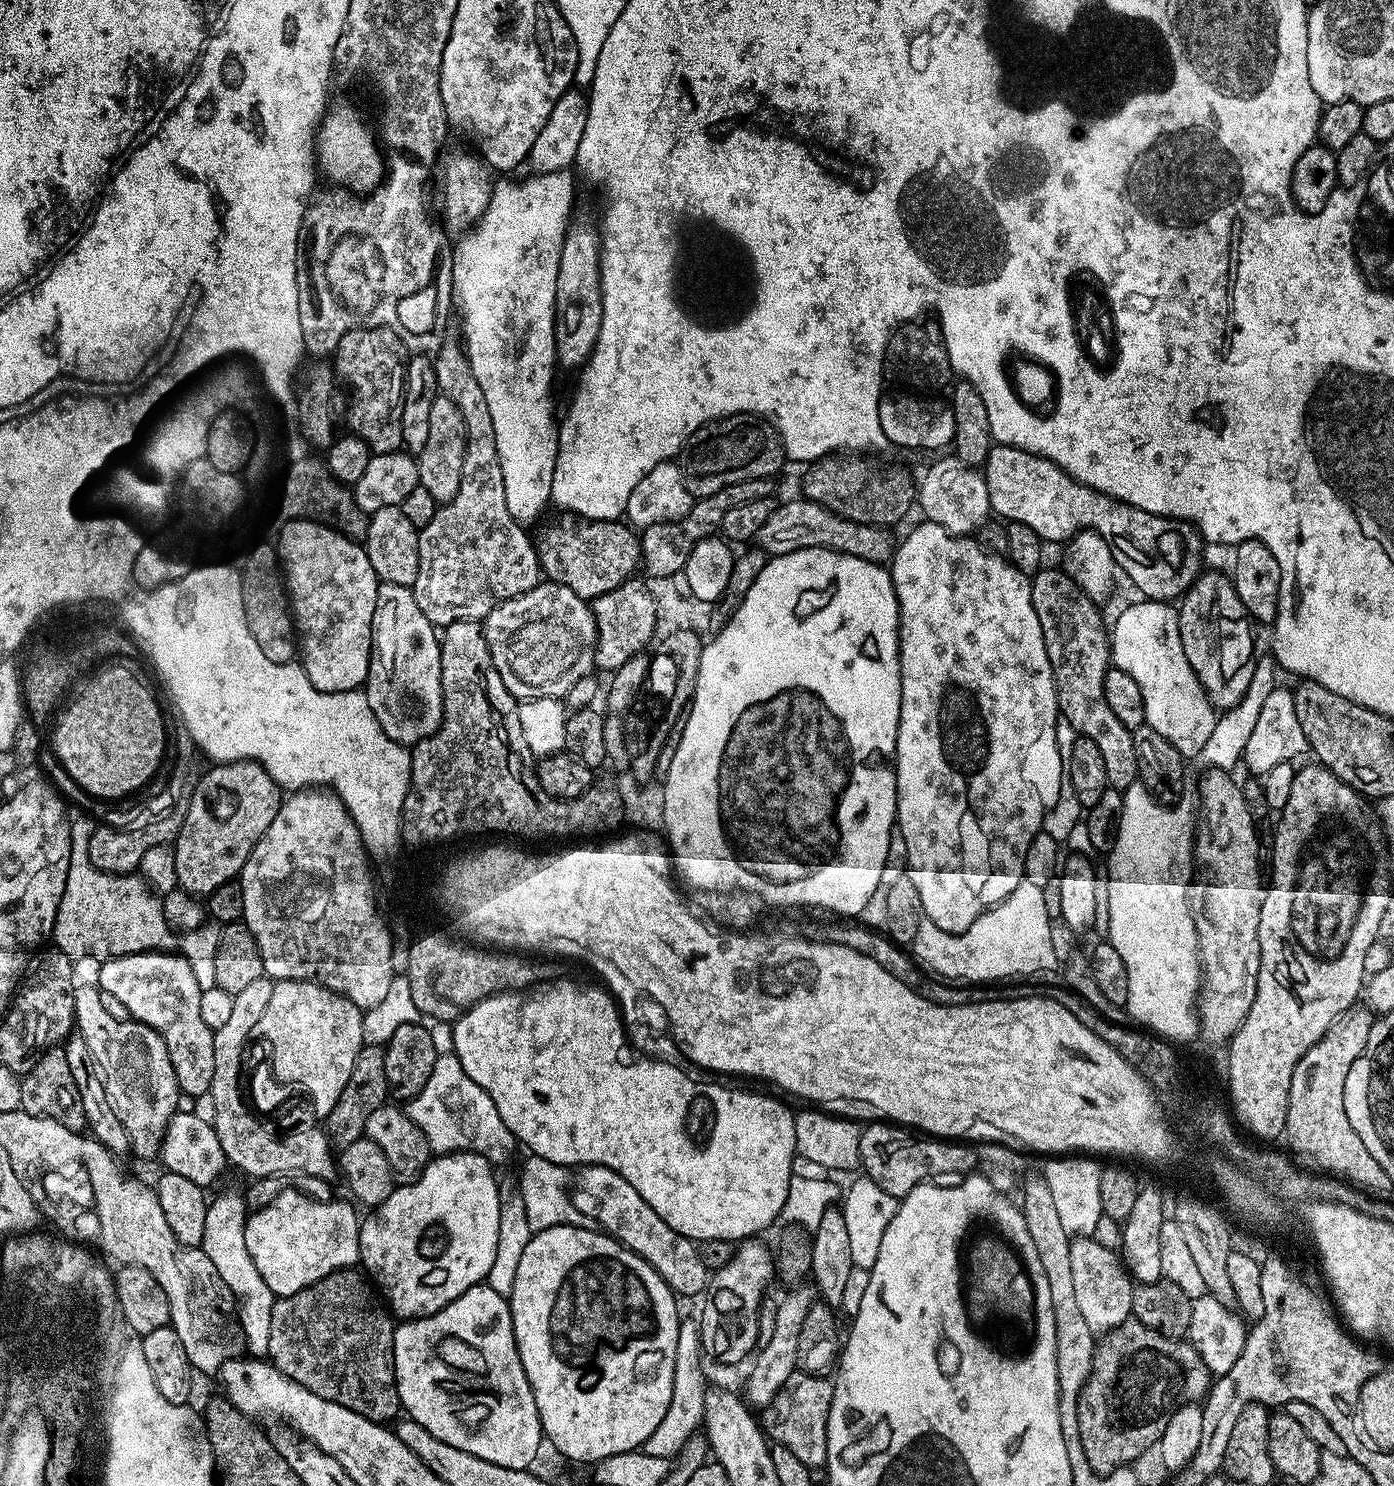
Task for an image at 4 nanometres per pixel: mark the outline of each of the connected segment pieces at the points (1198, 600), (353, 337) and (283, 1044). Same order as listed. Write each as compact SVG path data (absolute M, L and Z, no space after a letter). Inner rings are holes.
M1201 571L1179 601L1180 637L1186 662L1194 670L1207 703L1217 710L1238 705L1253 677L1252 627L1246 606L1238 598L1232 577L1225 572ZM1181 603L1181 604L1180 604Z
M357 326L351 328L338 342L334 353L334 372L352 387L352 397L348 400L347 431L357 436L374 454L399 452L402 448L402 406L404 390L404 370L406 367L406 345L399 333L388 326Z
M278 980L270 990L270 1003L266 1006L266 1014L260 1019L264 1024L264 1032L268 1032L268 1040L276 1044L276 1064L283 1076L291 1080L301 1080L305 1086L312 1088L307 1099L311 1103L330 1106L338 1102L346 1082L350 1082L350 1070L354 1070L354 1058L358 1058L360 1049L364 1047L362 1022L364 1012L354 1002L350 1002L337 992L323 988L312 980Z

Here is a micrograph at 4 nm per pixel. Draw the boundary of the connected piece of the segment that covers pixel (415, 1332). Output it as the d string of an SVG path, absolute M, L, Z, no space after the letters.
M487 1282L476 1284L470 1290L466 1290L454 1302L450 1302L442 1310L438 1310L432 1316L422 1316L414 1320L406 1320L395 1325L396 1333L394 1334L394 1370L396 1371L396 1389L400 1395L400 1407L414 1422L418 1422L418 1426L422 1426L426 1430L430 1430L430 1434L434 1434L434 1438L442 1438L442 1442L447 1442L450 1446L458 1446L458 1450L466 1450L466 1454L474 1454L474 1458L482 1458L486 1462L494 1462L494 1466L506 1466L507 1468L523 1468L527 1469L532 1466L536 1460L536 1455L540 1452L540 1440L542 1444L542 1433L540 1431L540 1419L538 1418L538 1406L534 1402L534 1394L530 1390L530 1382L526 1378L526 1370L522 1370L522 1358L518 1358L518 1346L514 1338L514 1330L512 1329L512 1305L502 1294L498 1294L498 1290L494 1290Z

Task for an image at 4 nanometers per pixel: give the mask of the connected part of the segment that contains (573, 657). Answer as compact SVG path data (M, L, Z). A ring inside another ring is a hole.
M551 582L538 583L526 594L503 600L494 610L490 610L490 614L485 616L482 621L482 627L486 638L486 646L490 648L490 658L494 662L494 670L498 670L498 674L502 674L502 682L506 686L506 690L510 690L510 694L515 696L517 701L537 700L547 696L567 697L570 686L574 686L574 682L593 675L596 662L596 623L594 622L594 614L589 601L583 600L578 594L574 594L574 590L570 590L570 586L562 586Z

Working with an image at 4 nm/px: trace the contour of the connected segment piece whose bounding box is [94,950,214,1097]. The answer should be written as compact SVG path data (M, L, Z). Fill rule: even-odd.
M172 950L155 952L135 952L129 956L114 956L103 961L100 973L94 977L101 992L114 994L122 1006L126 1006L129 1017L153 1028L166 1042L166 1050L170 1054L170 1062L174 1066L174 1074L178 1078L178 1086L185 1097L207 1097L212 1091L214 1078L214 1038L213 1029L202 1022L202 990L198 986L198 978L194 978L194 970L183 955Z

